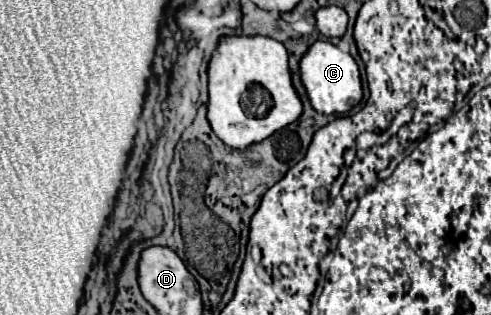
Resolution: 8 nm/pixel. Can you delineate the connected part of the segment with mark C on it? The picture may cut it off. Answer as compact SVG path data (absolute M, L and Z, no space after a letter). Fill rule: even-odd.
M316 41L306 55L300 61L300 73L302 73L302 83L308 91L308 97L312 101L312 107L318 113L324 115L334 115L334 113L346 113L354 105L358 105L364 97L362 93L362 79L356 61L352 59L350 53L340 51L334 43L330 41Z

